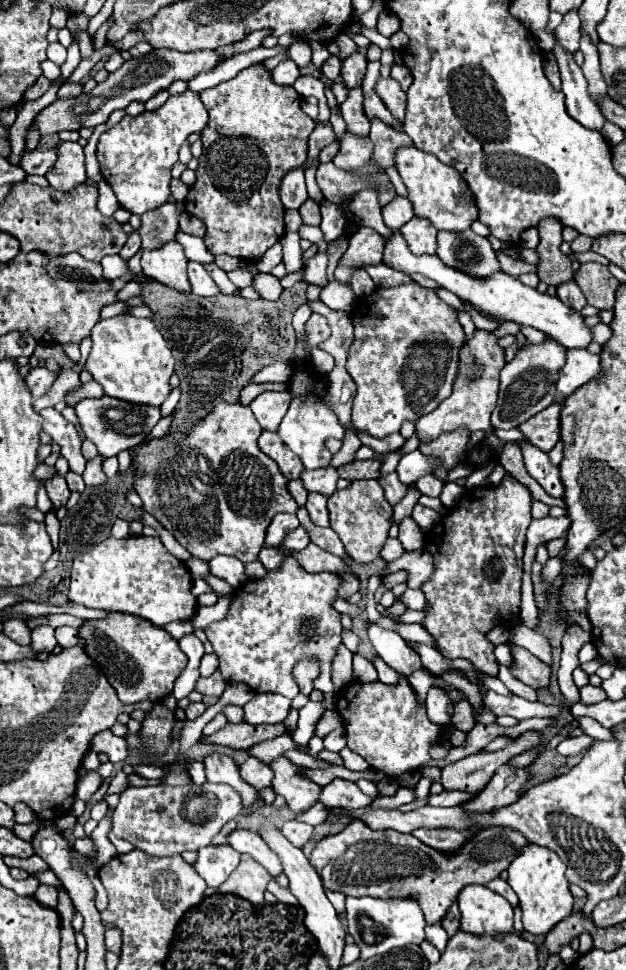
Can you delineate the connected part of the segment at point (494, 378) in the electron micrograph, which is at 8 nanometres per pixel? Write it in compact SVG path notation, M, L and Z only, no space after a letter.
M476 329L476 333L468 337L464 345L460 347L460 363L458 363L452 395L444 399L438 405L438 409L434 409L432 413L416 421L416 433L418 433L420 445L426 441L438 439L438 435L442 433L466 429L466 431L484 431L484 443L490 447L490 451L494 451L494 455L502 453L502 449L506 447L506 441L500 441L496 431L488 423L486 405L496 405L498 373L502 371L504 365L506 365L506 355L504 355L504 349L498 345L498 337L492 331Z

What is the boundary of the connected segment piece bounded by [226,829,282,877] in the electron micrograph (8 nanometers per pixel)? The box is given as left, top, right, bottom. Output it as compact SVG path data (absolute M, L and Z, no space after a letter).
M234 829L232 833L226 835L228 843L240 851L240 853L248 853L252 855L258 863L262 863L272 877L280 875L282 873L282 865L280 865L280 859L268 849L268 845L262 841L262 837L254 831L248 831L248 829Z

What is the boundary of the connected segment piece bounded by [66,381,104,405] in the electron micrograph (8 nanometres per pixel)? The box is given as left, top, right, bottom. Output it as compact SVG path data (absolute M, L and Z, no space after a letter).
M90 381L90 383L84 383L80 389L76 389L74 393L70 393L68 399L66 399L66 403L68 405L76 405L84 397L100 397L100 395L104 395L102 387L96 381Z

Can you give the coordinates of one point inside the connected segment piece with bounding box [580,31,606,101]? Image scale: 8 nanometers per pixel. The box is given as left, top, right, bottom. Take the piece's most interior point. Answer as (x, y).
(596, 84)

